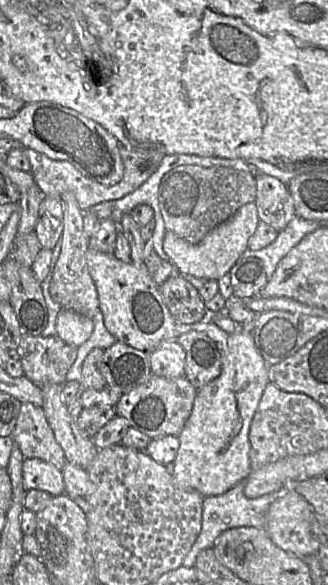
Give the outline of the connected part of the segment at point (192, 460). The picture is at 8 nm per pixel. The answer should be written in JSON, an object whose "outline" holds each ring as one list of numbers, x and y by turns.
{"outline":[[236,324,236,330,230,334,228,347,222,353,220,375,197,390,191,415,178,436,180,446,173,462,172,474,178,488,197,491,204,497,217,496,248,478,252,472,249,430,265,387,270,382,269,367,257,350,251,332]]}

